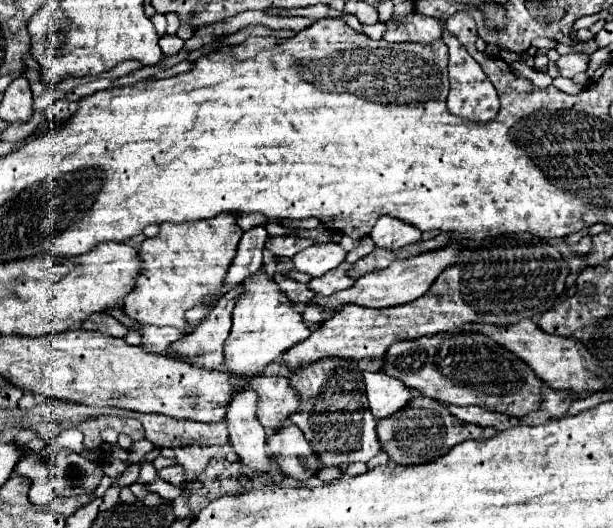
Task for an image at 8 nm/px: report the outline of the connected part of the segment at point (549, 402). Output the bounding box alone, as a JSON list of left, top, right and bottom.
[542,387,576,419]

